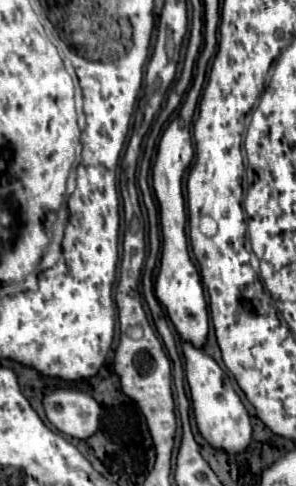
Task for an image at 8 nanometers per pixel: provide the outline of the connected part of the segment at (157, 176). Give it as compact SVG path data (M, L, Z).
M198 75L194 79L194 85L190 87L190 91L182 103L178 117L172 119L172 123L162 133L156 161L152 167L152 185L154 185L154 193L158 199L158 205L160 205L160 225L162 225L162 257L160 257L160 271L158 271L158 277L154 283L154 293L160 301L160 305L166 309L166 313L168 313L172 325L176 327L176 331L180 333L182 341L194 343L194 347L206 345L208 309L206 309L200 275L188 255L188 239L184 233L186 209L184 209L184 197L182 197L182 177L194 157L194 149L192 149L192 141L190 141L190 123L192 123L200 87L202 87L200 83L202 83L202 75Z

